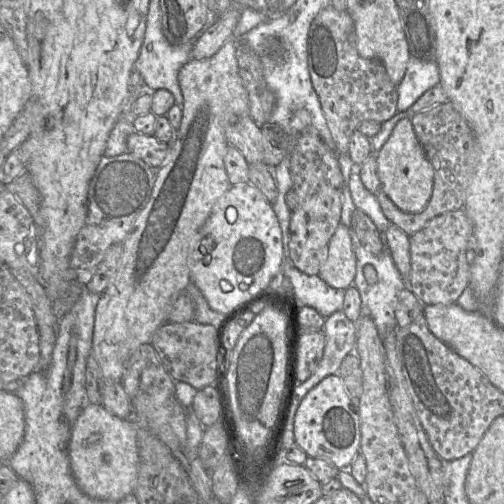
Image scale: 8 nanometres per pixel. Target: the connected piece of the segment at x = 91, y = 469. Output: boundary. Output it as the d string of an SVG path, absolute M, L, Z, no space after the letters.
M87 404L72 428L68 444L71 471L83 493L107 501L133 494L139 467L137 432L137 421L118 418L102 404Z

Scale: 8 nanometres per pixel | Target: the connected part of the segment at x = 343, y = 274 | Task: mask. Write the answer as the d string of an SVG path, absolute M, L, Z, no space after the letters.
M340 222L329 240L327 256L318 275L329 286L346 290L353 285L355 274L356 257L349 227Z

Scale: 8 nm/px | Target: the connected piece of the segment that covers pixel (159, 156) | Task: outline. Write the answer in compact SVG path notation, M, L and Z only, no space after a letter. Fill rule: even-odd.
M132 132L127 138L128 152L154 168L160 168L167 160L170 147L154 135Z

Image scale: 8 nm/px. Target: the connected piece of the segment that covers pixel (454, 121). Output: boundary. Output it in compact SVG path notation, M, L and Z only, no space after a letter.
M452 102L434 105L410 118L415 135L434 170L431 197L421 212L407 213L400 210L382 190L376 195L386 218L409 237L424 228L437 215L464 208L466 191L478 165L478 147L473 130Z

